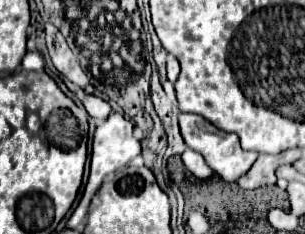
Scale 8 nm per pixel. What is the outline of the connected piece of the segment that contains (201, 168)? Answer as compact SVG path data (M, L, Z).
M185 149L181 157L183 157L183 164L189 169L189 173L193 173L197 179L207 181L207 179L213 177L213 171L207 167L205 159L203 159L197 151L193 151L193 149Z

